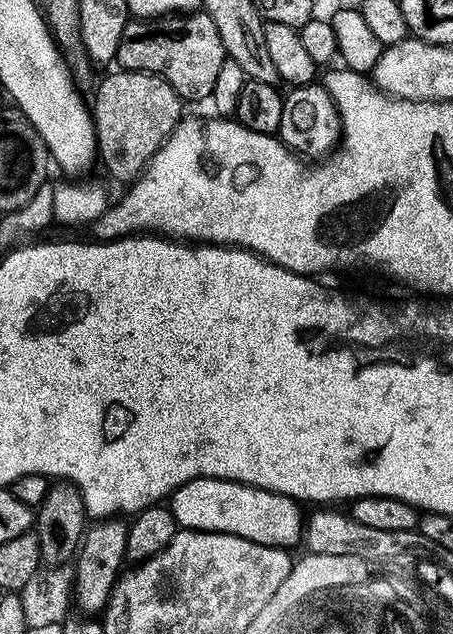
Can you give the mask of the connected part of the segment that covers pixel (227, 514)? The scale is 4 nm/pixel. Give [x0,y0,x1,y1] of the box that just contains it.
[168,478,303,548]

